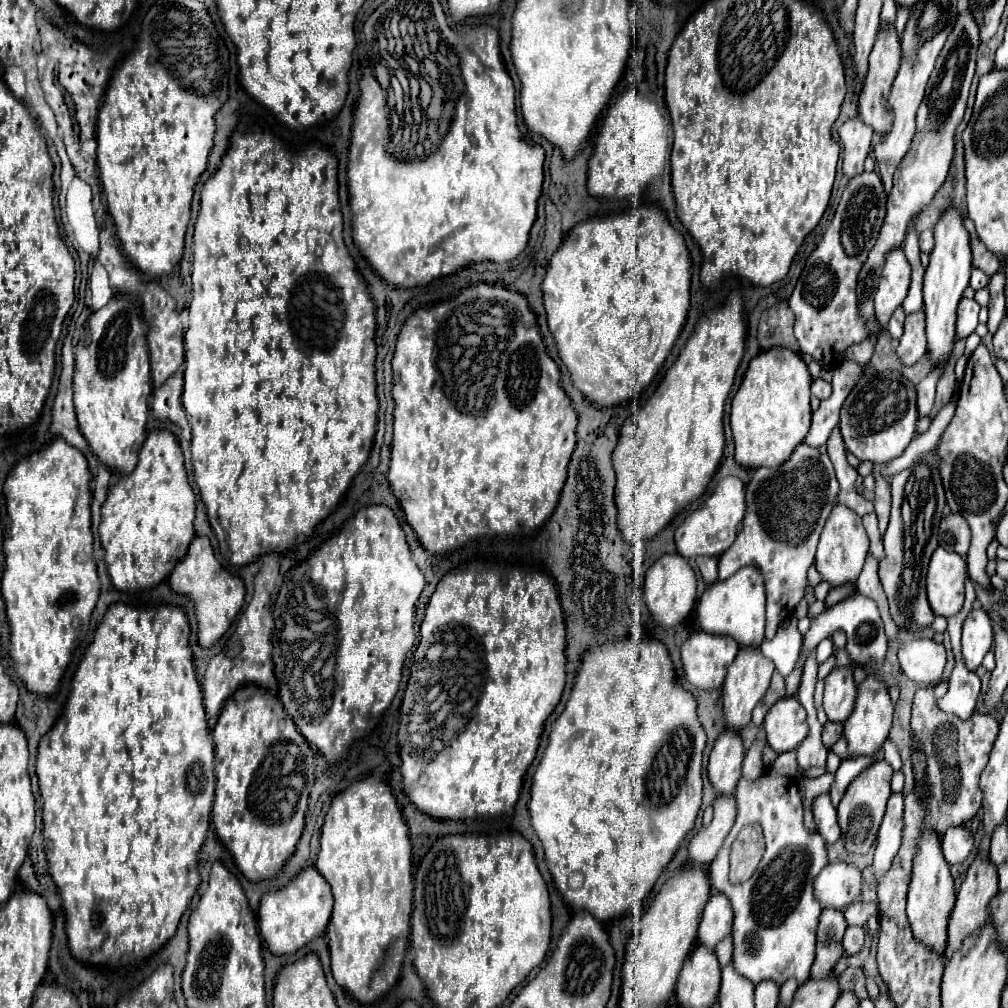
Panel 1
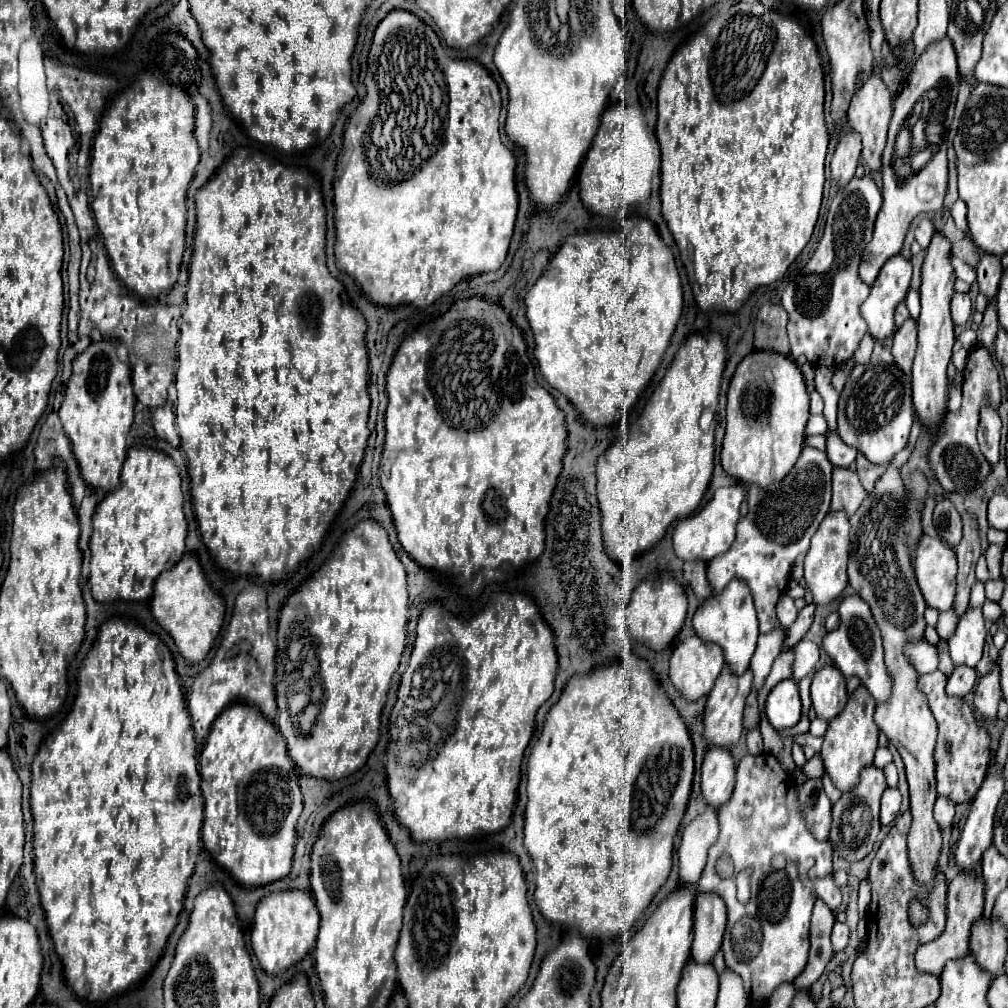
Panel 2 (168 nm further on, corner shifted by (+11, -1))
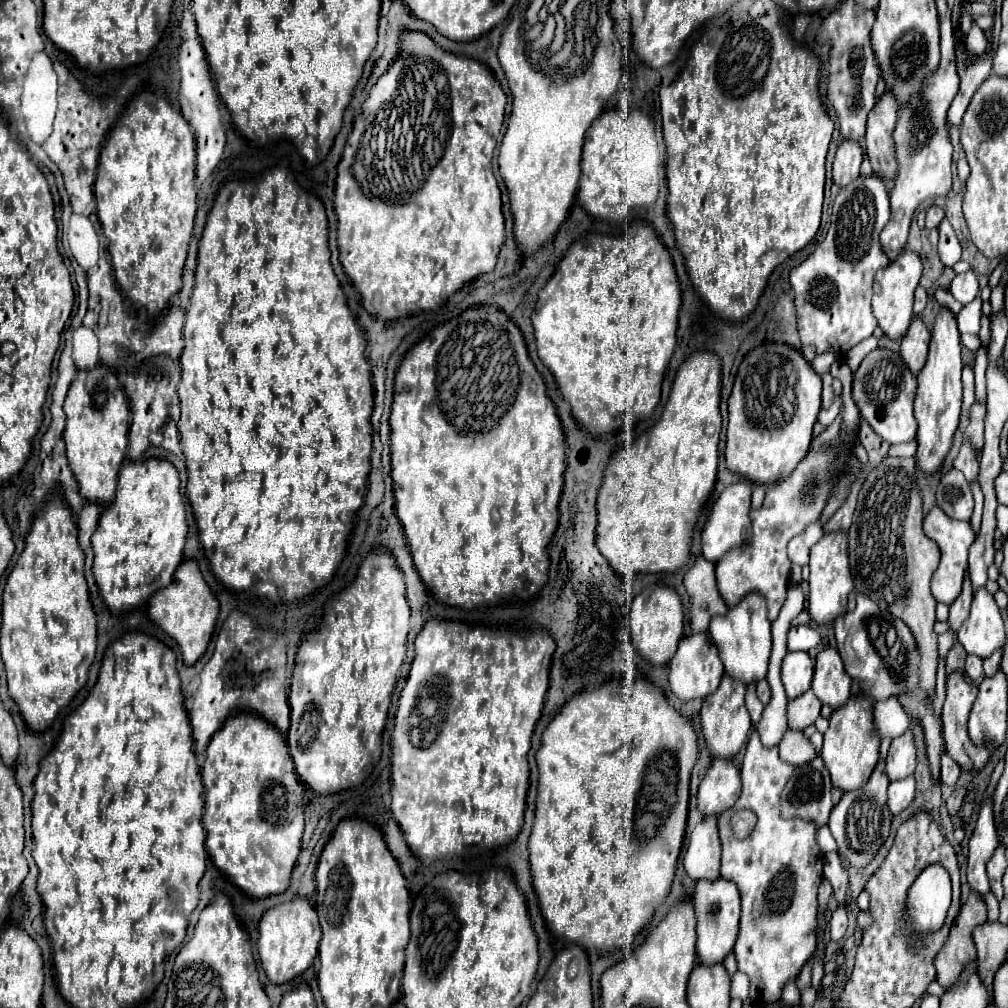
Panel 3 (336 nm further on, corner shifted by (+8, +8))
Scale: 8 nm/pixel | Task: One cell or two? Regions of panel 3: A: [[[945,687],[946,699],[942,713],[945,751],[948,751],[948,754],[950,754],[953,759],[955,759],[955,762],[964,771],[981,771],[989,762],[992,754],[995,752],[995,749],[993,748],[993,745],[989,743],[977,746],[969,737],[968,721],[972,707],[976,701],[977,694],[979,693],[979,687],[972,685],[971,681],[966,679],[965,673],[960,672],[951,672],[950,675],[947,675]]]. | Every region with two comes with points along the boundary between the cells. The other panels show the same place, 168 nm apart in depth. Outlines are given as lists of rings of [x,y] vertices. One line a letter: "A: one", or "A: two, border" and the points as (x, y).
A: one

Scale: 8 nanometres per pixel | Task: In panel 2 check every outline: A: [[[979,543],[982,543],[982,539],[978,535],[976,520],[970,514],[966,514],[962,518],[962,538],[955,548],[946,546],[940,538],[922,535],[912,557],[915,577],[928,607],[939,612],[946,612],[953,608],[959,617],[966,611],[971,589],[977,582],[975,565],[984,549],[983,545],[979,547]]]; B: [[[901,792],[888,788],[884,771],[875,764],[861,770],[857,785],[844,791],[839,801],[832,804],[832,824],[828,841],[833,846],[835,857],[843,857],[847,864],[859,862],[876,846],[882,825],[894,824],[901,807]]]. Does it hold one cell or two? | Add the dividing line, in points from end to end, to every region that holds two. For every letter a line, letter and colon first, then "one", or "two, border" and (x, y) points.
A: two, border (954, 548), (957, 572), (955, 575), (953, 607)
B: two, border (887, 787), (879, 799), (878, 820), (881, 825)

